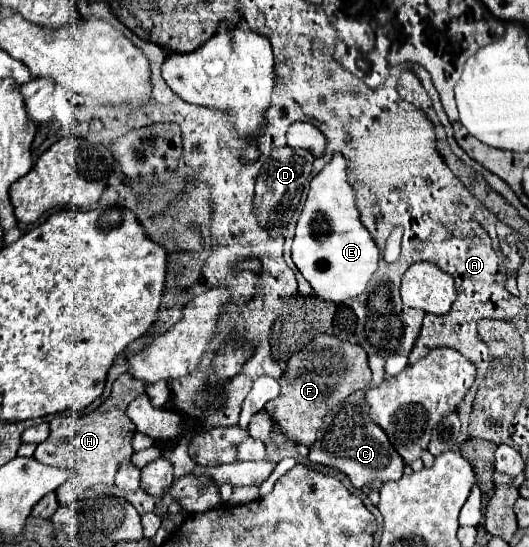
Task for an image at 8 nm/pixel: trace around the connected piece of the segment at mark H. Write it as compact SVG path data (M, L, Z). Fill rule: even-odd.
M121 374L113 382L111 396L91 414L57 414L57 418L51 420L49 440L39 444L33 456L43 464L61 466L71 472L71 478L57 490L57 500L61 506L75 510L75 502L79 502L81 496L94 496L94 490L99 492L99 488L113 484L117 468L133 454L131 438L135 426L127 418L127 406L143 392L143 380L137 380L131 374Z

